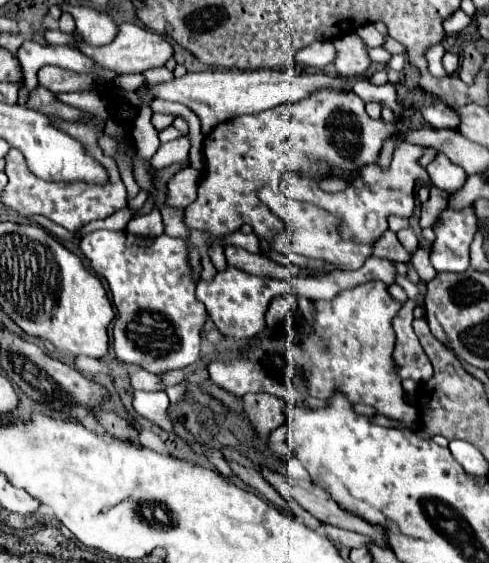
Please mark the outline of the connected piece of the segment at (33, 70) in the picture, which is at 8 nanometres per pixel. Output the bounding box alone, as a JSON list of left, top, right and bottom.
[18,42,116,88]

